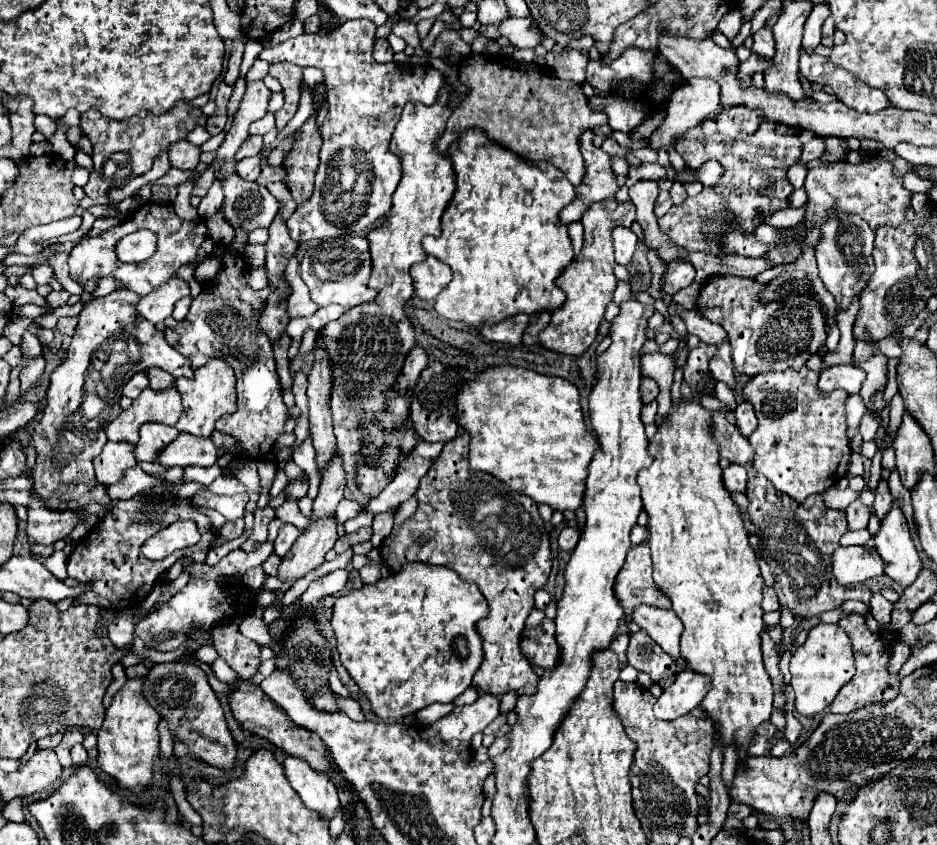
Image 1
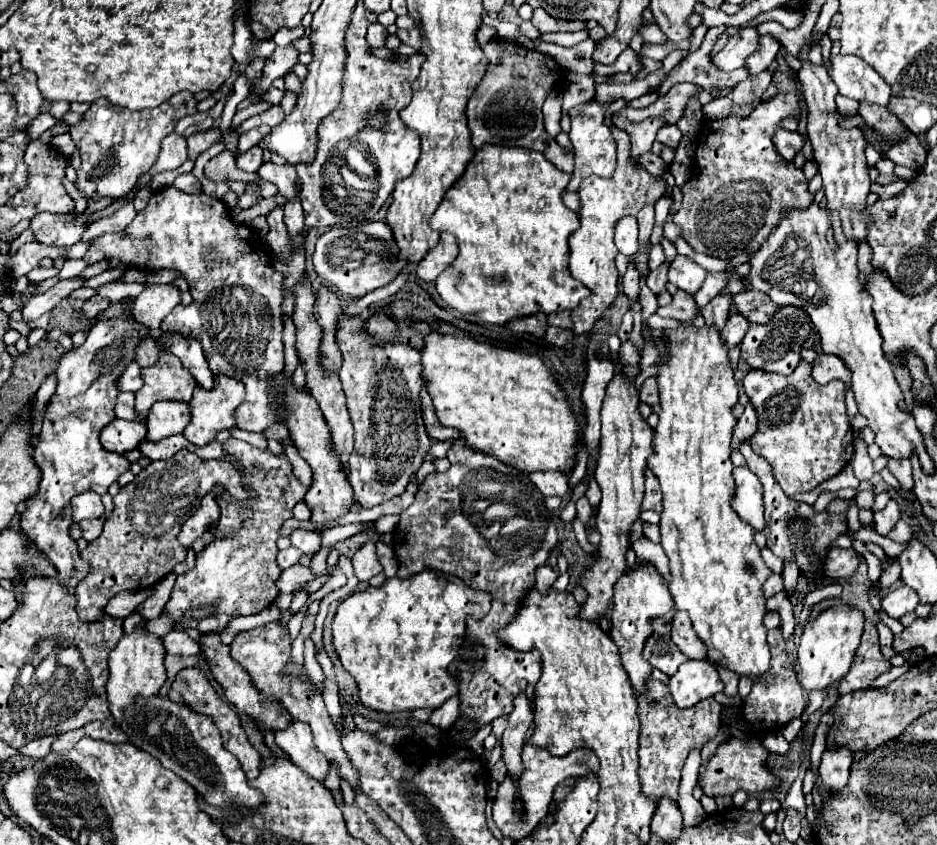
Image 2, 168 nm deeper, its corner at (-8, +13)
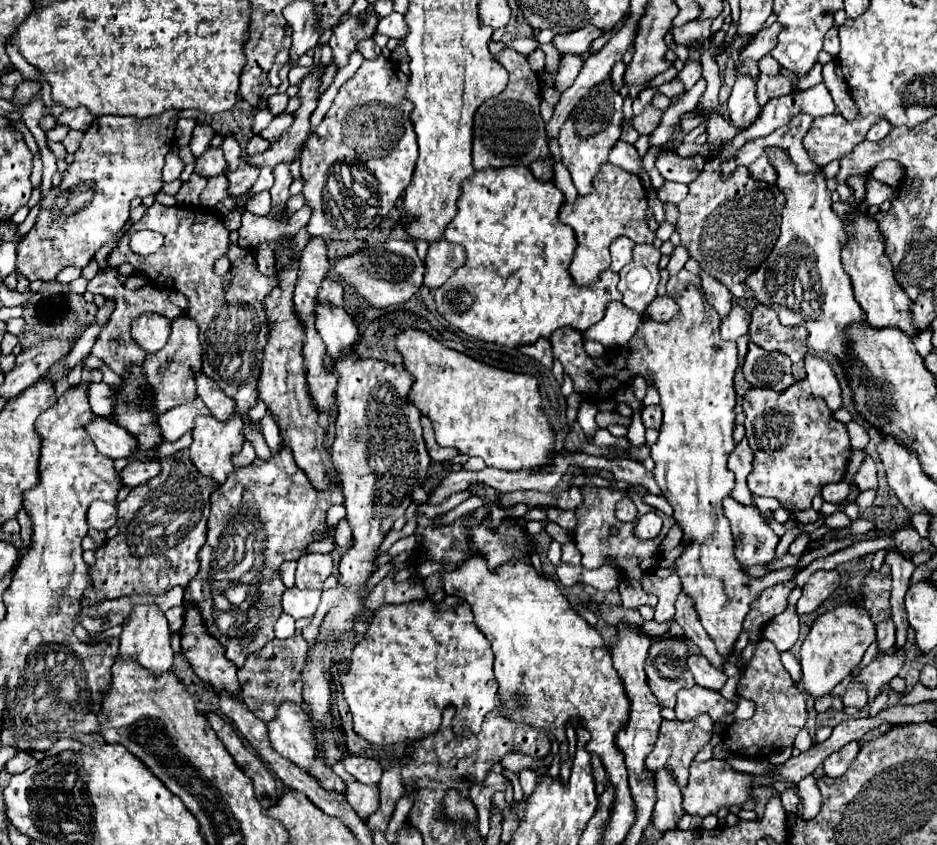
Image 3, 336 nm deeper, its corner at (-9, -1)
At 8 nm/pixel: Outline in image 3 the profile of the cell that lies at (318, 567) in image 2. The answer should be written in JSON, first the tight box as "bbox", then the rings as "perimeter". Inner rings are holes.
{"bbox":[335,520,351,548],"perimeter":[[[345,520],[337,524],[337,534],[335,534],[335,548],[345,548],[351,542],[351,532]]]}

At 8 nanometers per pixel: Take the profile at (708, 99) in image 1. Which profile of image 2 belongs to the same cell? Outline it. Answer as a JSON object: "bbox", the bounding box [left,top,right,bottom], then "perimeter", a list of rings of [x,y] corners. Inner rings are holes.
{"bbox":[712,26,760,70],"perimeter":[[[756,26],[742,28],[738,34],[730,36],[728,44],[724,46],[724,50],[720,50],[714,56],[712,64],[718,70],[736,70],[736,68],[742,68],[746,58],[756,50],[758,40],[760,40],[760,34],[758,34]]]}

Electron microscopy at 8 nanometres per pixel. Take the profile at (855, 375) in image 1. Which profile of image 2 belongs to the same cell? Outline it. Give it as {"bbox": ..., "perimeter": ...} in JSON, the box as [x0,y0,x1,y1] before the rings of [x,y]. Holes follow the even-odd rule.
{"bbox":[812,354,850,386],"perimeter":[[[818,354],[812,362],[812,378],[818,384],[828,384],[830,380],[842,380],[850,386],[850,372],[846,370],[844,362],[832,354]]]}

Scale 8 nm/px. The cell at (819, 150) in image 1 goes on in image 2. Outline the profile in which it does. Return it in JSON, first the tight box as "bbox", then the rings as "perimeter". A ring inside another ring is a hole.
{"bbox":[772,130,804,162],"perimeter":[[[776,130],[774,136],[772,136],[772,142],[776,144],[776,152],[778,152],[784,160],[792,162],[794,156],[796,156],[796,152],[800,152],[802,146],[804,146],[804,136],[800,136],[798,132]]]}

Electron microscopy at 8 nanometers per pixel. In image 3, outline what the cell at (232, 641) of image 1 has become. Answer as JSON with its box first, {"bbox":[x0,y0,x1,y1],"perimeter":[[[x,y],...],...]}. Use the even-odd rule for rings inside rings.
{"bbox":[239,634,309,722],"perimeter":[[[295,634],[291,638],[279,640],[273,638],[267,642],[259,652],[253,652],[247,656],[247,662],[243,668],[239,668],[239,684],[241,684],[241,700],[247,704],[247,708],[261,718],[263,722],[269,722],[277,716],[277,708],[283,702],[297,704],[305,714],[309,714],[309,706],[303,702],[303,666],[307,656],[307,642]]]}

